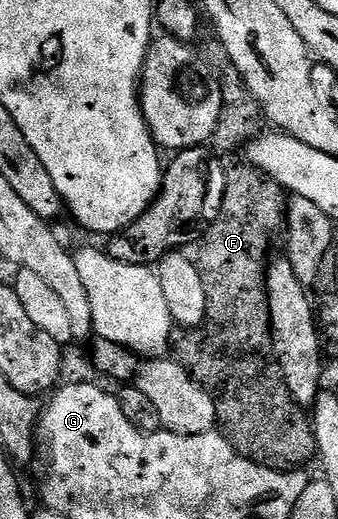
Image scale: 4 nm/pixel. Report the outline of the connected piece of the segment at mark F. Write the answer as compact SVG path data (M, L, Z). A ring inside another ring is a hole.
M241 165L242 167L230 167L226 171L226 188L222 191L222 199L220 195L220 206L217 208L216 214L206 229L206 234L201 236L200 244L202 248L196 254L196 262L198 272L204 281L204 293L206 294L206 319L200 327L186 329L181 332L173 340L172 355L177 362L181 363L185 371L197 381L205 391L212 397L214 408L218 414L217 426L225 435L228 442L233 445L245 459L252 460L262 467L267 467L273 471L297 471L305 468L306 462L311 458L315 458L318 446L316 445L316 437L314 436L314 425L311 416L299 405L292 397L292 393L288 393L288 385L284 385L284 373L278 364L278 355L274 352L274 338L270 332L270 309L268 307L268 293L266 292L266 268L270 255L270 231L274 231L283 226L284 216L286 214L286 205L288 202L287 192L276 181L269 179L267 175L251 167L249 165Z

